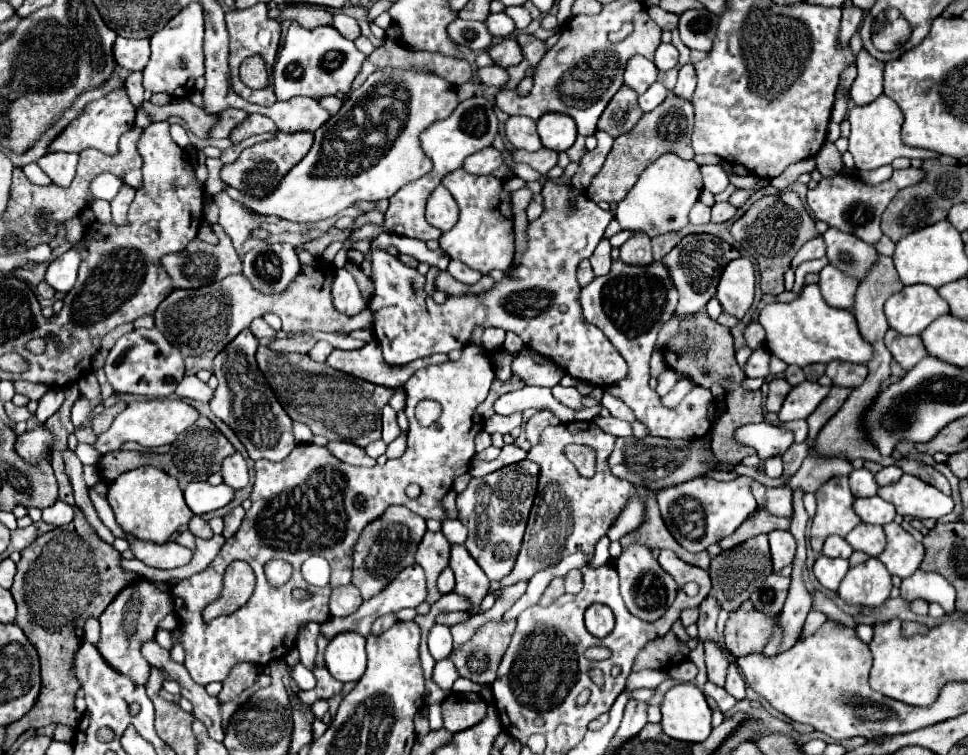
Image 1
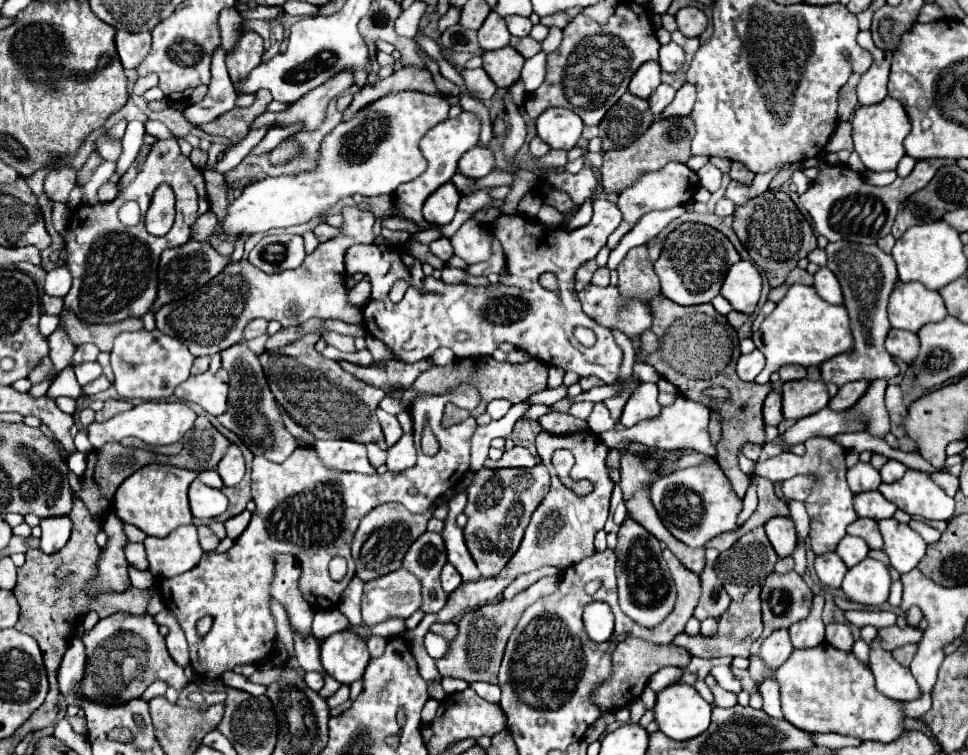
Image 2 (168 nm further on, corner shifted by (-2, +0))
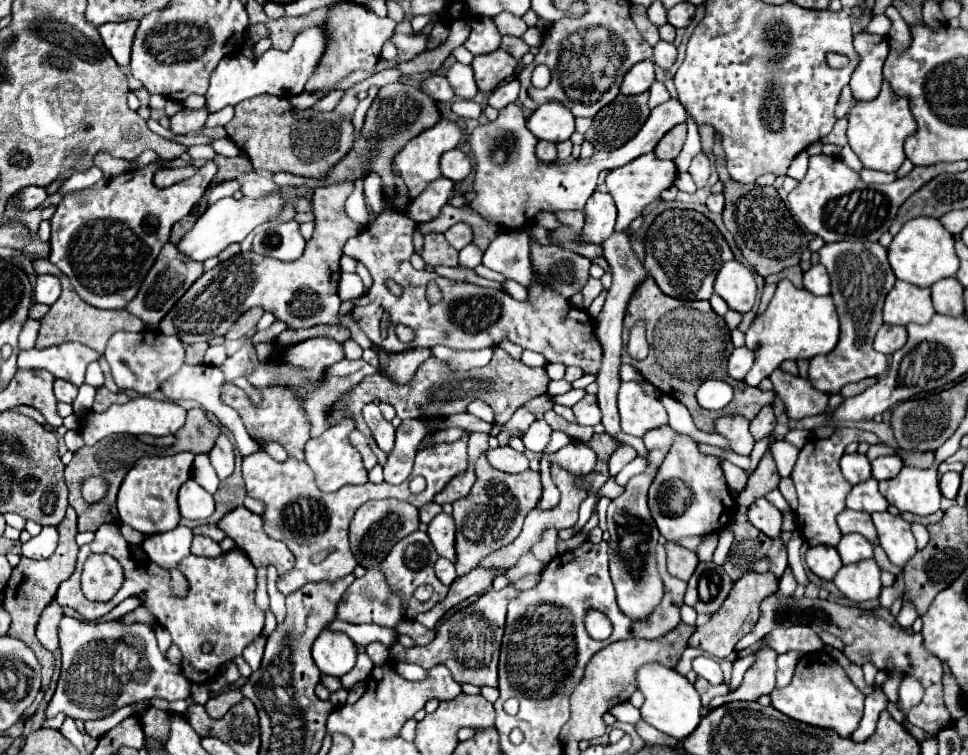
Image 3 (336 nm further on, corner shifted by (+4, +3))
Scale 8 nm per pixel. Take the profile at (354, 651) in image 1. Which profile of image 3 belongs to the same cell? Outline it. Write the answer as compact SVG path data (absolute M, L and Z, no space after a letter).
M323 629L313 643L313 659L323 675L343 677L355 667L355 657L357 647L345 633Z

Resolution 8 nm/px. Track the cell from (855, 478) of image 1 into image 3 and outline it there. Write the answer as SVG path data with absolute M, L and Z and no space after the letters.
M847 453L841 457L841 471L851 485L857 485L871 477L871 463L861 453Z

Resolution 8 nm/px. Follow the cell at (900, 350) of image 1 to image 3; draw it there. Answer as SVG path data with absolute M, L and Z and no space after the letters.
M883 323L875 335L873 347L875 351L883 355L893 355L897 349L901 349L907 343L907 329Z

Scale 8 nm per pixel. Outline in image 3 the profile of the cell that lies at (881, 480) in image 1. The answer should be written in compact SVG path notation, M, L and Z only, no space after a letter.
M891 455L891 457L877 457L871 465L873 465L873 477L877 481L883 481L883 479L893 479L901 471L903 461L899 455Z

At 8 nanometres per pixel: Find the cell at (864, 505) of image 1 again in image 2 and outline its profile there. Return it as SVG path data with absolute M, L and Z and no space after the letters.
M879 490L875 492L861 492L855 496L855 512L859 518L871 518L871 520L883 520L893 518L897 506L883 498Z

